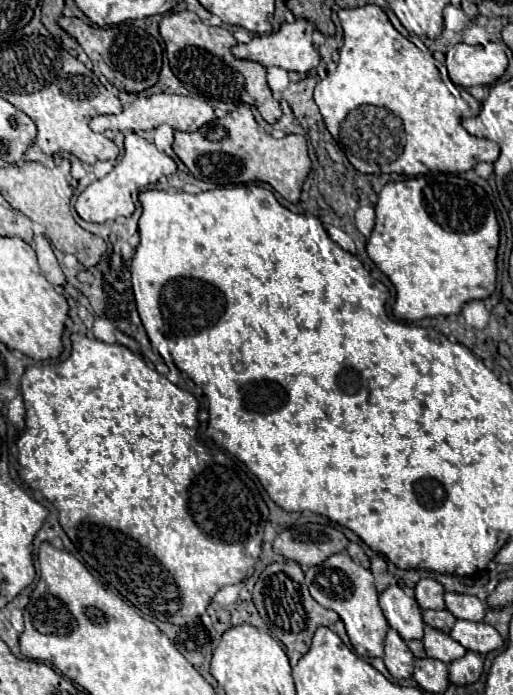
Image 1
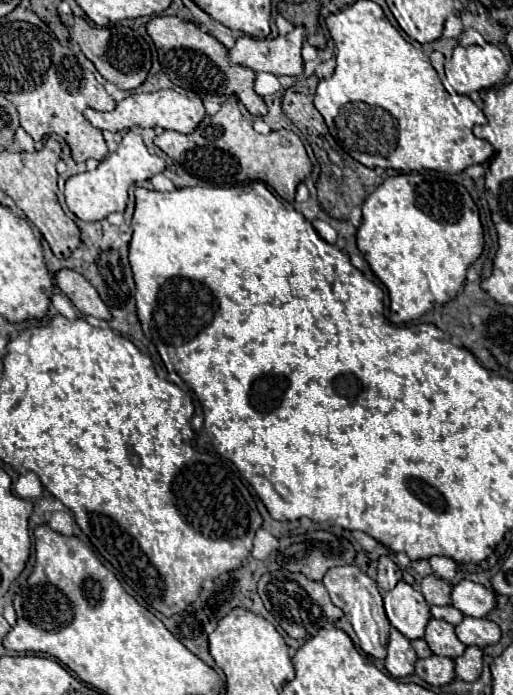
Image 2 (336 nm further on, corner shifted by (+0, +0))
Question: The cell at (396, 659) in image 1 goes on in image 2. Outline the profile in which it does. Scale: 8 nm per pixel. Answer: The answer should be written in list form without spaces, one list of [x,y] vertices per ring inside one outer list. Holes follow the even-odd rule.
[[[396,628],[390,630],[390,642],[388,642],[388,656],[386,656],[386,670],[394,678],[404,678],[414,674],[414,662],[418,660],[410,640],[402,636]]]

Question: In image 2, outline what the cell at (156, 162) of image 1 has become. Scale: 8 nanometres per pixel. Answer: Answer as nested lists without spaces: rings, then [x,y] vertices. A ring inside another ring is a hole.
[[[126,132],[122,142],[118,144],[118,150],[114,154],[108,154],[94,172],[82,172],[66,180],[66,188],[64,188],[66,206],[80,220],[88,220],[88,222],[104,220],[112,212],[124,212],[128,202],[128,188],[132,184],[150,180],[154,174],[164,172],[164,168],[166,168],[166,160],[150,154],[140,134]]]

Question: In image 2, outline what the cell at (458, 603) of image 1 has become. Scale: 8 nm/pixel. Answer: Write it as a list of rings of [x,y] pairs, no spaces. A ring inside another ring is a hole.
[[[462,580],[452,590],[452,606],[456,606],[464,616],[484,618],[496,606],[496,596],[492,590],[480,584]]]

